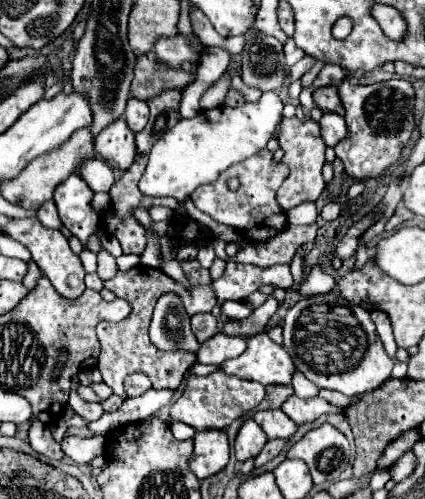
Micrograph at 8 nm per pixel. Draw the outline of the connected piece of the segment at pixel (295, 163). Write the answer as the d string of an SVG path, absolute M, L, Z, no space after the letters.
M297 116L293 118L283 118L279 124L279 134L277 140L285 152L283 156L283 164L289 168L289 176L287 180L281 184L281 188L277 190L277 202L283 210L289 210L293 206L297 206L303 200L317 200L319 194L325 188L325 180L321 176L321 168L325 164L325 144L323 138L319 134L319 124L311 118L299 120Z

